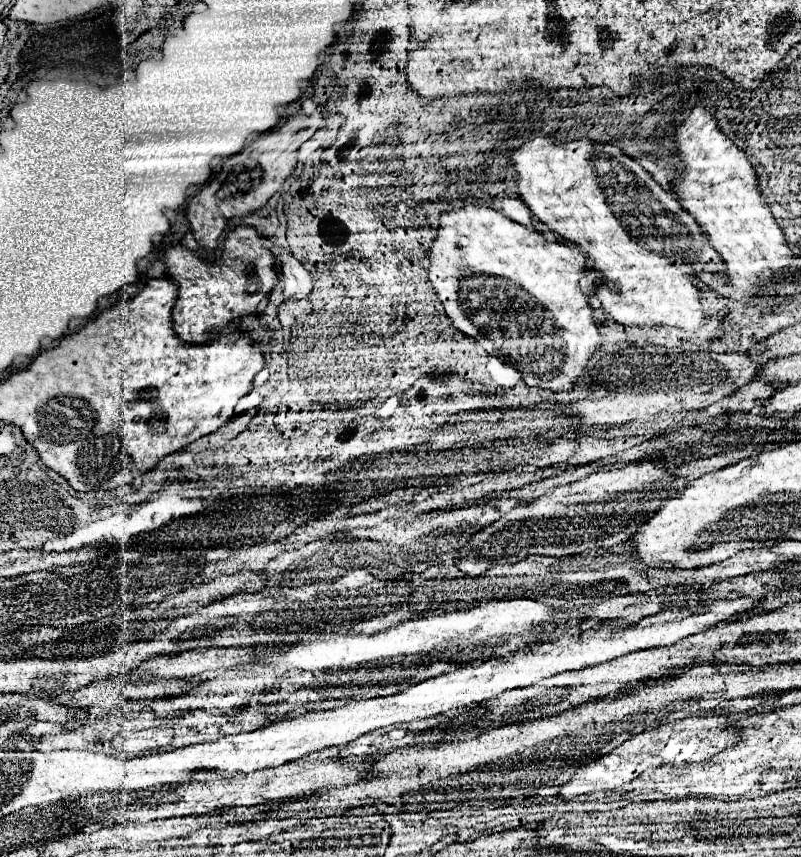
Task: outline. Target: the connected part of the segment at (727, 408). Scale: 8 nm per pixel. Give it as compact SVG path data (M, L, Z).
M752 381L738 389L734 395L726 397L722 403L722 413L734 413L734 411L744 411L744 413L756 413L758 407L776 392L771 385L766 385L762 381Z

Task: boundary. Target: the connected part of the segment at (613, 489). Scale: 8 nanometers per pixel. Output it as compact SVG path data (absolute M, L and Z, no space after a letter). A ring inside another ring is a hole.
M660 461L632 463L592 473L576 483L556 487L528 505L512 509L498 521L474 533L462 547L458 567L470 577L476 577L478 573L488 571L492 565L502 565L508 561L514 563L530 555L566 557L596 547L616 547L628 541L632 533L636 533L636 529L648 521L658 505L662 505L662 501L680 493L684 483L684 477L672 477L670 469Z

